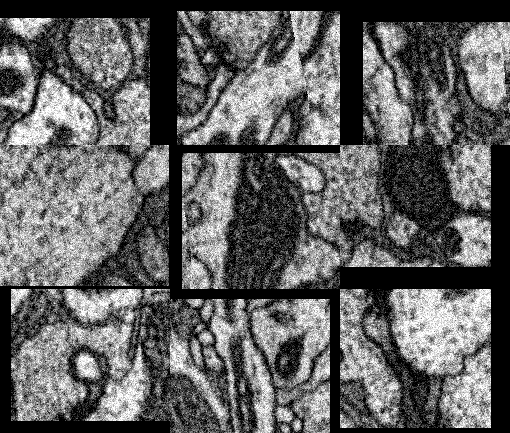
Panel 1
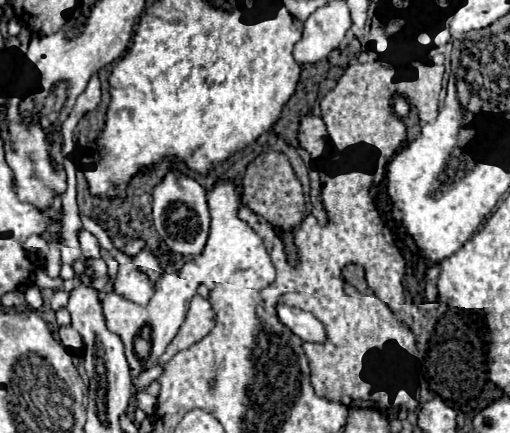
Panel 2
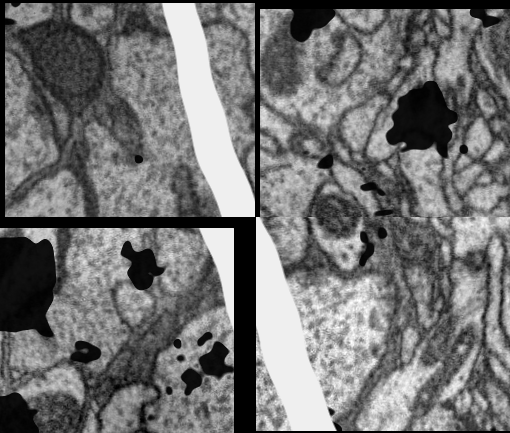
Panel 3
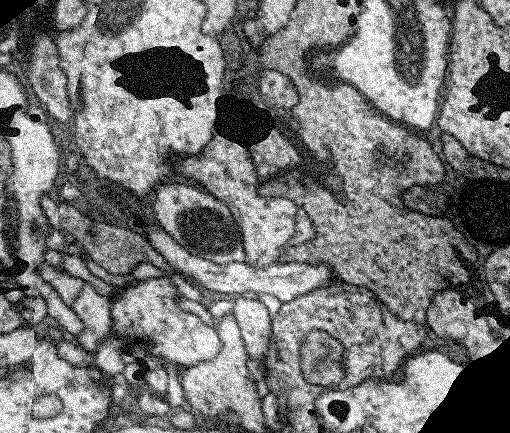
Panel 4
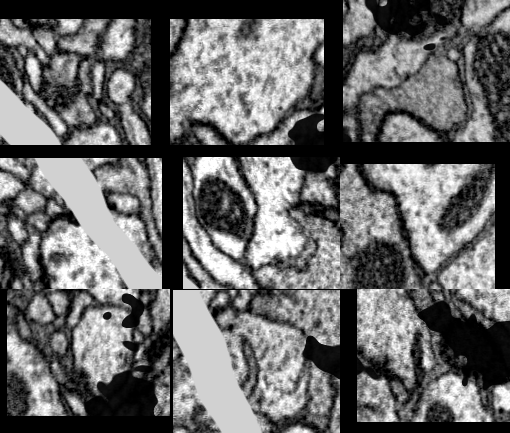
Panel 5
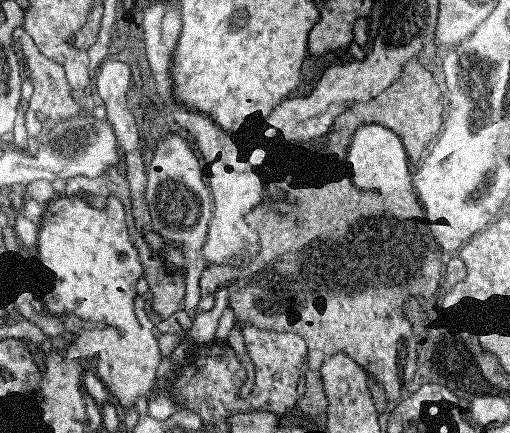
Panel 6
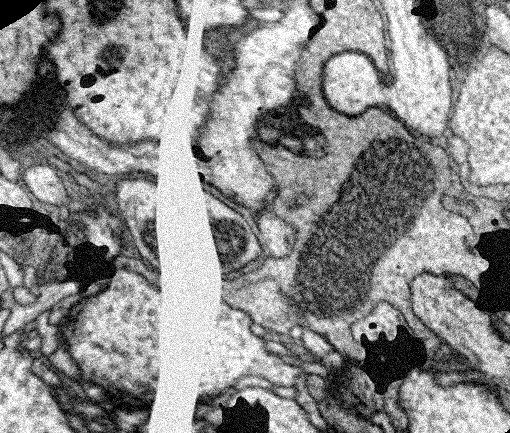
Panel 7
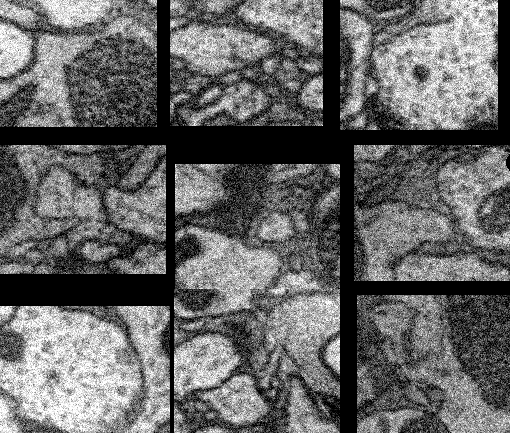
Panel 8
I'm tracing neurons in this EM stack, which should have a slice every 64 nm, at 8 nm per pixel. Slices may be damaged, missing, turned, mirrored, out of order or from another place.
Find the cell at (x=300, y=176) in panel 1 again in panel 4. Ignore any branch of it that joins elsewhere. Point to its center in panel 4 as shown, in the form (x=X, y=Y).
(x=287, y=281)

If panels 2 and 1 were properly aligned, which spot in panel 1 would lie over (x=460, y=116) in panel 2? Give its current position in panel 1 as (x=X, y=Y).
(x=146, y=375)

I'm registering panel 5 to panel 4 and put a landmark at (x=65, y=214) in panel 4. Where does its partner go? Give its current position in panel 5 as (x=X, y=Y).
(x=89, y=121)

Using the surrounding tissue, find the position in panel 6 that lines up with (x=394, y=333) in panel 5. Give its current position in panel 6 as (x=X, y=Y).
(x=377, y=346)

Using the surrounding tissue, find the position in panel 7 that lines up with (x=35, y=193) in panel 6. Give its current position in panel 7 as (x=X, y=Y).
(x=52, y=321)

